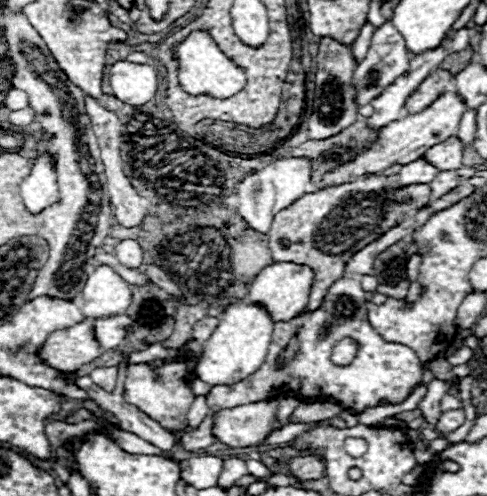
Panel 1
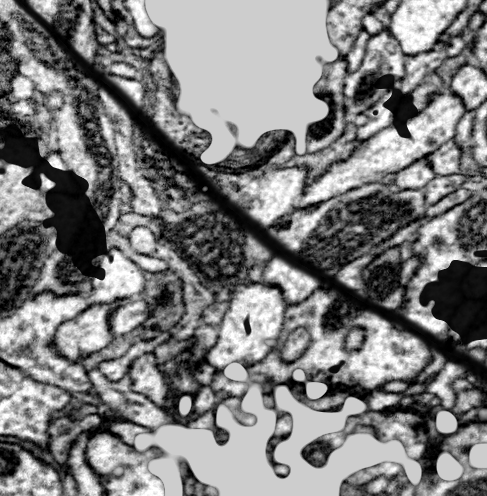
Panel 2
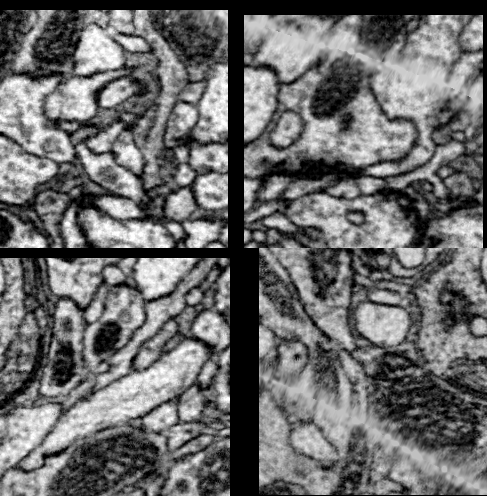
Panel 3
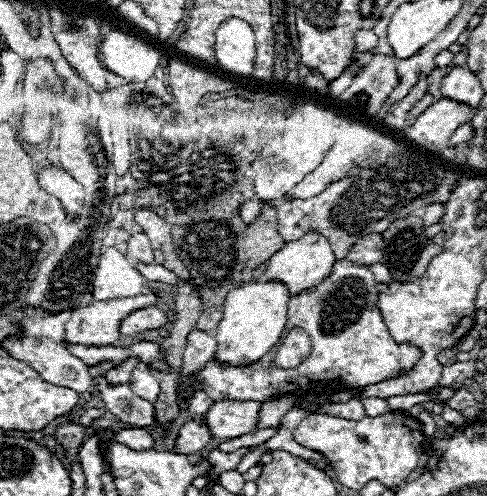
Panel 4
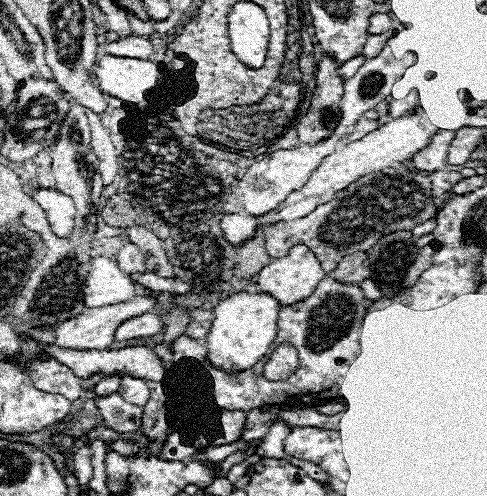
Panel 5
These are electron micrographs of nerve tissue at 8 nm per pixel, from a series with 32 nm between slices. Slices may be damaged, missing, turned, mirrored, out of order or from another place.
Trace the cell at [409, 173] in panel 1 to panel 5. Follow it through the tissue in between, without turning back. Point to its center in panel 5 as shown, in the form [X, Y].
[432, 159]

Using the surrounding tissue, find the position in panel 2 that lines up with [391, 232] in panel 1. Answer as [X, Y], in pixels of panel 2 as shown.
[382, 243]

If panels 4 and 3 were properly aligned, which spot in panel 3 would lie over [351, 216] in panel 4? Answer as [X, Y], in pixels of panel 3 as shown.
[74, 489]

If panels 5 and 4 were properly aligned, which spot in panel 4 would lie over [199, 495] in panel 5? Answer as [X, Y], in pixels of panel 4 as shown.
[208, 489]

